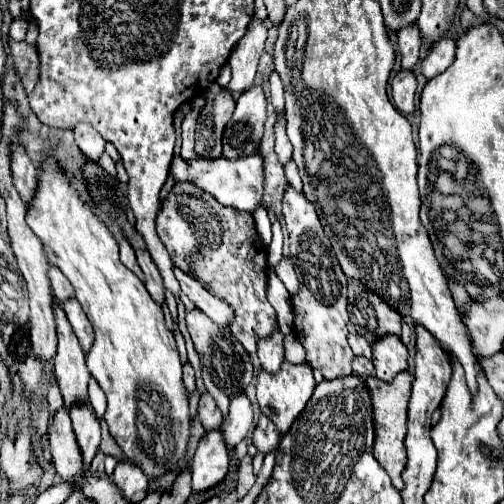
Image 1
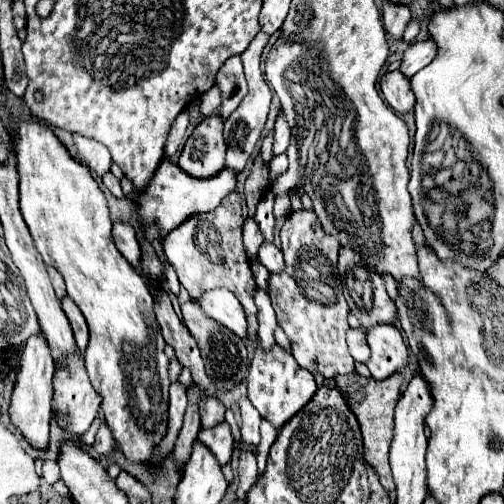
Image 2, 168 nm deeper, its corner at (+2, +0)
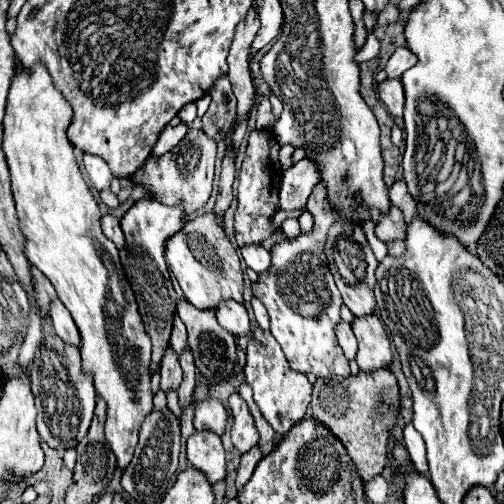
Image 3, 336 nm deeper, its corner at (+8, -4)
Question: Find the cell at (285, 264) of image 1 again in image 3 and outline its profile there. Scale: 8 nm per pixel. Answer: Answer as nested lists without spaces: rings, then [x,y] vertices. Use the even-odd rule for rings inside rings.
[[[260,243],[246,245],[246,247],[240,249],[240,253],[242,253],[242,259],[244,259],[246,267],[254,269],[256,273],[268,271],[268,267],[270,267],[270,253]]]

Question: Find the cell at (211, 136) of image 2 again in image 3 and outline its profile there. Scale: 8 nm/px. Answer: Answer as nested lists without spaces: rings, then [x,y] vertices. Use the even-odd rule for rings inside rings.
[[[190,129],[186,137],[168,153],[162,157],[148,157],[144,167],[140,167],[138,175],[132,177],[134,183],[142,183],[150,189],[152,197],[156,197],[162,203],[184,203],[186,211],[192,213],[206,205],[210,191],[212,191],[212,179],[214,179],[214,161],[216,161],[216,143],[204,135],[202,129]]]

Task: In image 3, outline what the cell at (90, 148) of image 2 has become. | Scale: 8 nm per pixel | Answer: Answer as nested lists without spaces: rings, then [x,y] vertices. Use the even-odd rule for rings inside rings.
[[[84,155],[84,169],[92,181],[92,185],[98,189],[98,191],[104,191],[110,187],[110,181],[112,181],[112,171],[108,167],[108,163],[98,157],[98,155]]]

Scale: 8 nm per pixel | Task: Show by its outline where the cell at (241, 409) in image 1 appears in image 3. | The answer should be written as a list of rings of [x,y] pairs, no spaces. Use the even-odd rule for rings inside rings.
[[[198,431],[188,437],[188,461],[196,467],[206,471],[210,483],[224,479],[226,475],[226,457],[220,435],[212,431]]]

